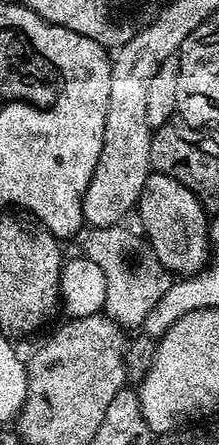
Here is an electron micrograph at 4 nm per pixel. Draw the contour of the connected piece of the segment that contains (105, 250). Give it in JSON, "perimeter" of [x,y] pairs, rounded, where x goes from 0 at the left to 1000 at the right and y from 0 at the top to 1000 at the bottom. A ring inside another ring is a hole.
{"perimeter":[[[525,506],[429,515],[388,548],[402,580],[479,625],[475,706],[580,742],[648,735],[662,715],[712,676],[744,665],[772,634],[671,611],[607,611],[562,589],[571,566],[598,548],[598,535],[562,508]]]}

